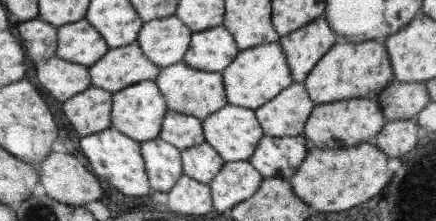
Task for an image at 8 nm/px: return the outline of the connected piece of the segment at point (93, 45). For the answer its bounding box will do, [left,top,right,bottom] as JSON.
[58,19,110,67]

